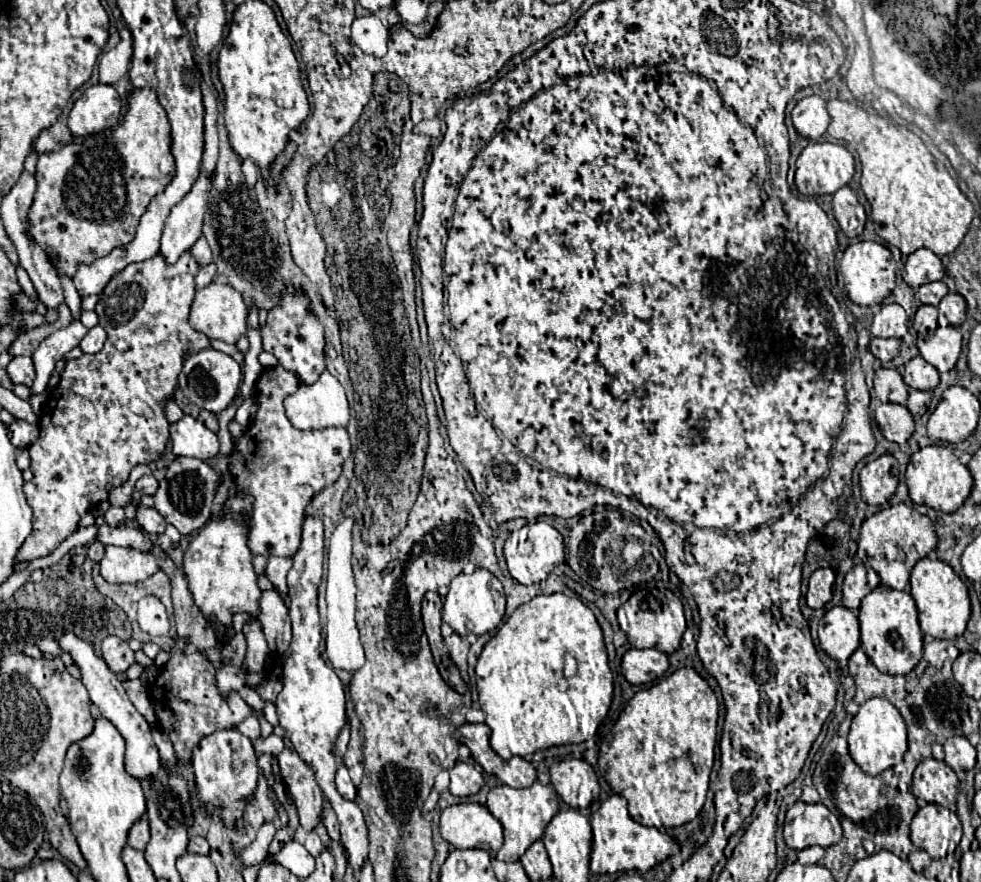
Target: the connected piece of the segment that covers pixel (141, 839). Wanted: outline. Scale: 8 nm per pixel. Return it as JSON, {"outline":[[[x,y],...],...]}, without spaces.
{"outline":[[[143,815],[143,817],[131,827],[127,845],[143,851],[145,845],[147,845],[147,841],[149,841],[149,819],[147,819],[147,815]]]}

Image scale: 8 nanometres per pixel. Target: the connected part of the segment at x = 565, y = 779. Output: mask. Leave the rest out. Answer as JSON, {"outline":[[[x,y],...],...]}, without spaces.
{"outline":[[[563,759],[551,765],[551,783],[559,797],[573,809],[585,809],[599,797],[599,781],[583,759]]]}

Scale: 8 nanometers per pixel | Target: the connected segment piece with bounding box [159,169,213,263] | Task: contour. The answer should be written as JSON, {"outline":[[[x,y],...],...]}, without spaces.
{"outline":[[[203,169],[193,185],[193,189],[171,209],[161,237],[159,253],[167,259],[167,263],[175,263],[181,253],[193,247],[193,243],[201,237],[203,215],[209,199],[213,175],[207,175]]]}

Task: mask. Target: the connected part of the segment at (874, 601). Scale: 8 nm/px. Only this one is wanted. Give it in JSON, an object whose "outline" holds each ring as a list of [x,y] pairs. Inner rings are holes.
{"outline":[[[879,585],[861,601],[859,623],[861,623],[861,647],[881,673],[907,675],[921,661],[923,633],[919,627],[917,607],[911,593]]]}

